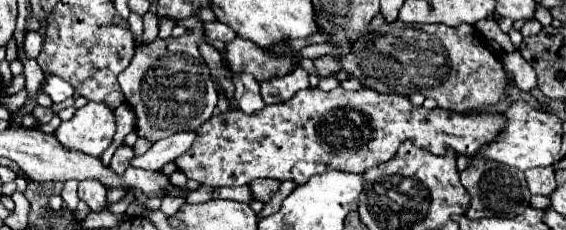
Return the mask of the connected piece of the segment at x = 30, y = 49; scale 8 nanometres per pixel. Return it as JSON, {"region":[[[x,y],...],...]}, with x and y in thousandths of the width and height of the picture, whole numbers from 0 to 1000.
{"region":[[[67,135],[49,143],[49,152],[46,152],[46,178],[42,178],[42,222],[46,222],[46,239],[49,239],[49,248],[67,248],[71,213],[74,213],[74,161],[71,161],[71,143],[67,143]]]}

